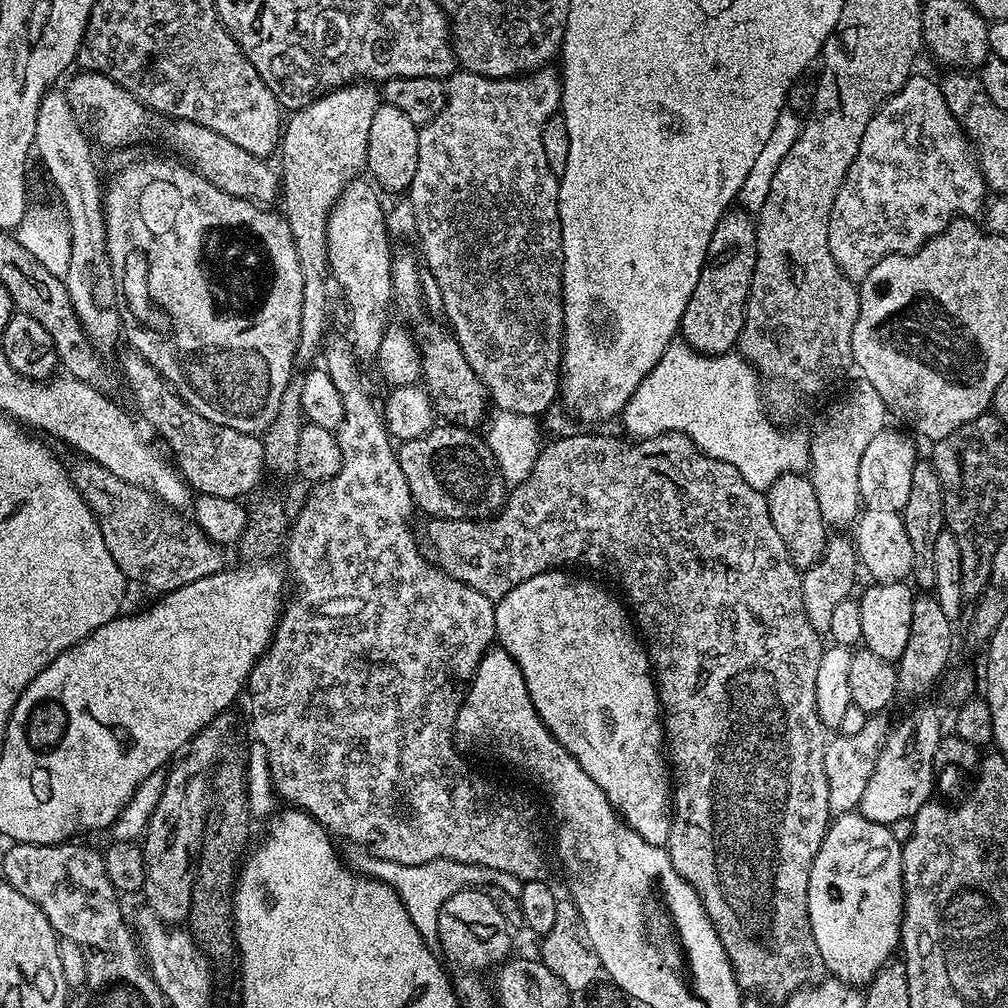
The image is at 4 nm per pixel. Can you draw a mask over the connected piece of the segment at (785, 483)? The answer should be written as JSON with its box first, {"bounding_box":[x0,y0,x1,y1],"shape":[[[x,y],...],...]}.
{"bounding_box":[766,472,830,570],"shape":[[[798,472],[782,474],[782,478],[778,478],[766,489],[766,495],[774,530],[778,530],[782,542],[786,542],[786,550],[794,566],[801,570],[814,566],[826,550],[830,539],[830,528],[822,518],[822,511],[818,506],[818,497],[811,479]]]}

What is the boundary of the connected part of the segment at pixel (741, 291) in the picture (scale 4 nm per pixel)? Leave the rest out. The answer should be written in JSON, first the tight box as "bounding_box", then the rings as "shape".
{"bounding_box":[680,210,756,356],"shape":[[[729,210],[714,226],[698,286],[680,319],[683,343],[703,356],[724,356],[739,345],[756,265],[756,220],[747,211]]]}

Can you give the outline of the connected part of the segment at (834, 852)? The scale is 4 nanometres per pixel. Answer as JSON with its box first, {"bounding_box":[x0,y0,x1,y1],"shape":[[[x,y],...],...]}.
{"bounding_box":[808,811,904,986],"shape":[[[859,811],[846,812],[837,815],[828,825],[828,833],[824,835],[822,846],[810,866],[810,886],[808,887],[808,913],[810,914],[810,926],[814,930],[814,942],[818,942],[818,951],[822,954],[822,962],[825,969],[835,979],[841,980],[844,984],[853,986],[867,986],[878,974],[878,970],[884,967],[893,959],[892,951],[901,947],[900,924],[904,921],[904,867],[902,866],[902,854],[904,849],[896,841],[891,827],[887,824],[870,822]]]}

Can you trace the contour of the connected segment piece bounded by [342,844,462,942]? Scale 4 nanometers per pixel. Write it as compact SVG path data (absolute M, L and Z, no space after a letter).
M348 844L343 849L342 859L345 864L361 876L369 876L371 880L381 880L386 886L390 886L402 898L402 906L406 906L406 914L410 914L410 922L421 932L424 939L432 942L438 934L438 914L442 906L455 892L460 891L462 881L460 872L462 865L457 860L431 860L418 866L406 866L402 862L390 862L370 854L360 844Z

